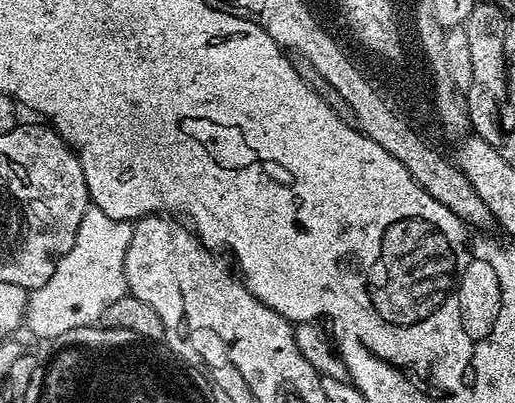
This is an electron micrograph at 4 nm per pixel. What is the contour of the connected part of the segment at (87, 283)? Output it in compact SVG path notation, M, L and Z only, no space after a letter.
M90 205L78 227L73 246L59 260L53 276L43 286L30 291L26 328L39 338L52 340L68 330L96 325L105 307L128 293L124 260L133 228L130 221L109 218L103 210Z

